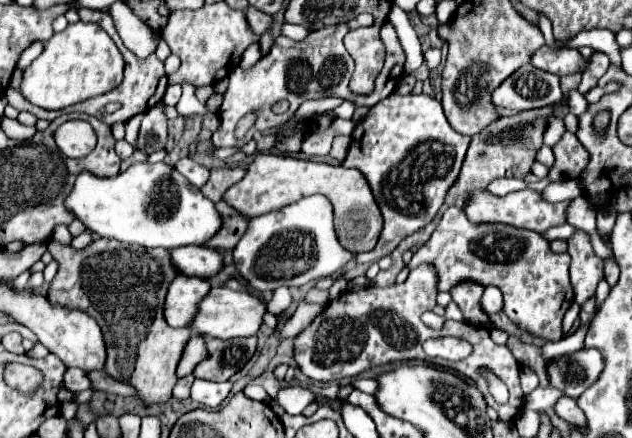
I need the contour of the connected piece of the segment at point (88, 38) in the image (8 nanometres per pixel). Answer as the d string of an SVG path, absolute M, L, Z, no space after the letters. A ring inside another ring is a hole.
M75 23L43 41L43 53L23 71L19 93L33 105L57 111L103 95L123 81L125 61L113 39L97 23Z

